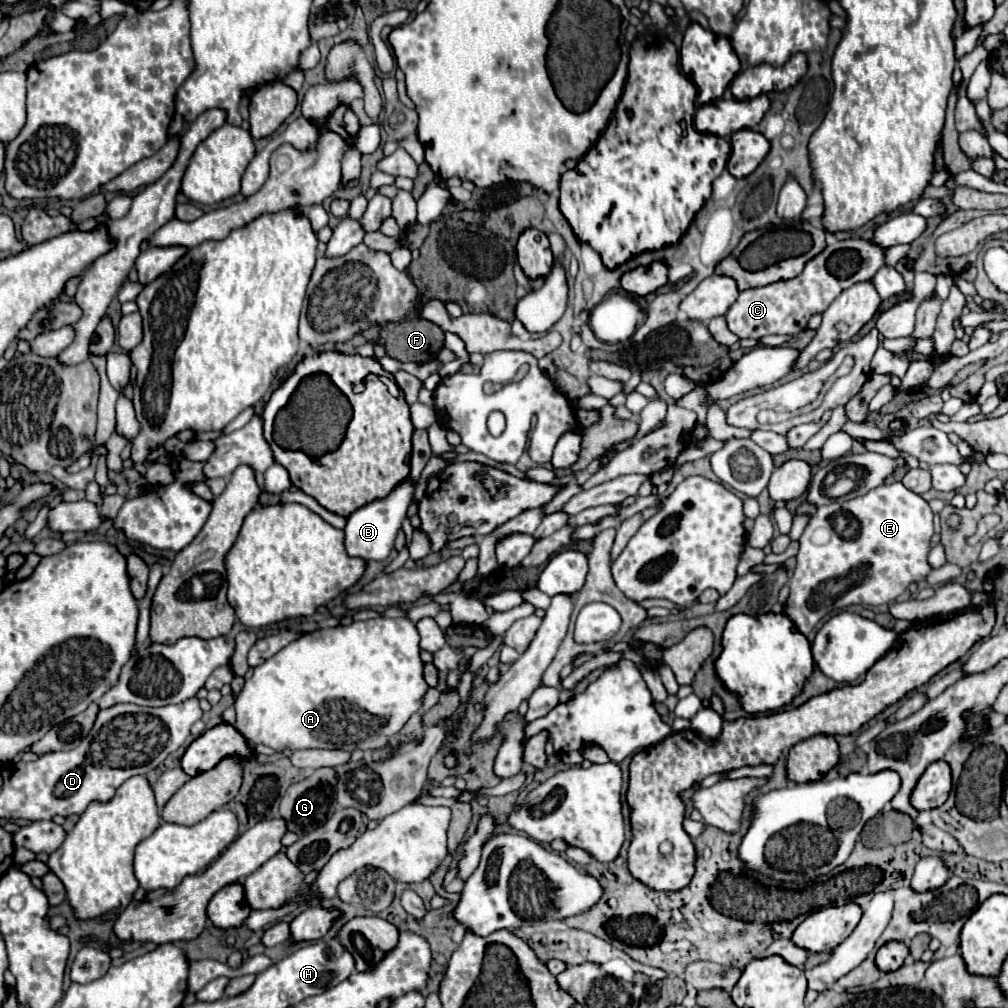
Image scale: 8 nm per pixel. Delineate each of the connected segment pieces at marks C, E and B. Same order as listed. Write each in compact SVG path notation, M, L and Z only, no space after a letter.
M845 239L845 241L831 241L819 257L811 259L801 275L793 277L791 281L777 281L765 287L741 291L737 301L727 311L727 327L739 339L761 339L765 335L797 335L805 329L807 319L813 313L821 313L827 305L847 287L871 279L879 267L883 265L883 249L871 245L871 241L863 239Z
M901 481L891 485L879 485L865 495L843 503L831 503L817 509L809 519L801 539L793 577L789 579L789 599L785 603L785 615L803 633L809 631L831 611L847 605L883 605L895 601L911 581L921 581L931 571L927 565L929 539L933 535L933 511L929 503L907 489Z
M409 479L403 481L403 485L397 485L385 499L373 501L369 505L363 505L357 509L345 525L345 551L349 557L359 557L363 561L383 561L387 559L389 551L393 549L393 541L401 529L401 523L407 515L407 507L413 499L413 483Z

